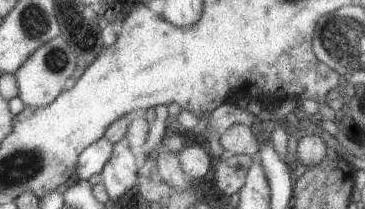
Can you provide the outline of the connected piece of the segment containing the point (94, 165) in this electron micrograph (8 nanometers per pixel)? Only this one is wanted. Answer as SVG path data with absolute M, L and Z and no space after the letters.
M101 137L81 151L75 162L79 179L94 180L111 156L113 144Z

